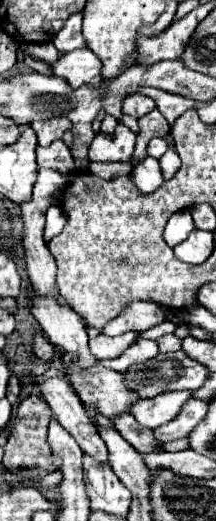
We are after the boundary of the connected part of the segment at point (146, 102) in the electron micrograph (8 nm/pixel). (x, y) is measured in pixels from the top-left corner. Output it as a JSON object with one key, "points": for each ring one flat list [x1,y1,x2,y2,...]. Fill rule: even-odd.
{"points":[[129,95,123,103,123,113,131,115,135,119,141,119,143,115,147,115,149,111,153,111,157,105,153,103,153,99,145,97,145,95]]}

